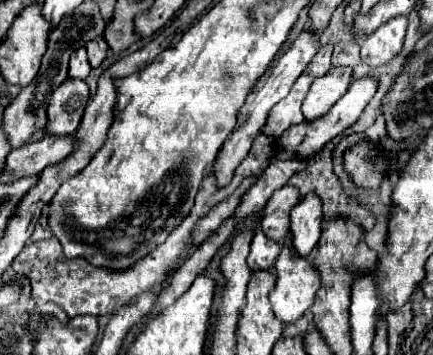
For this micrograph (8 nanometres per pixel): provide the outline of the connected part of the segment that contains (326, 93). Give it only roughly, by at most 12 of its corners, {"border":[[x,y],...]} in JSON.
{"border":[[352,68],[316,78],[302,104],[306,122],[326,114],[348,90]]}

